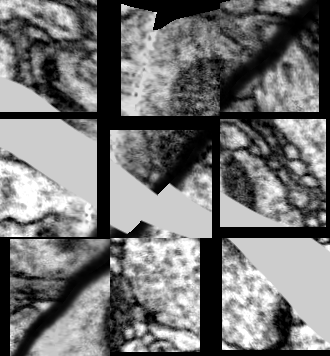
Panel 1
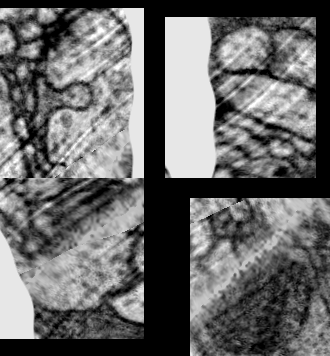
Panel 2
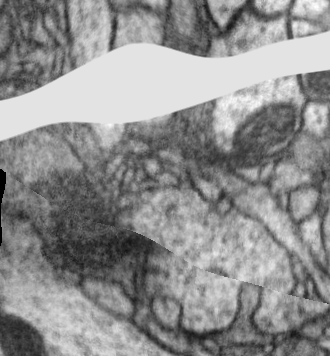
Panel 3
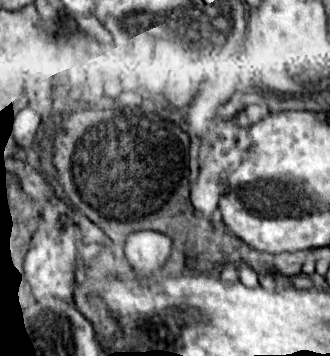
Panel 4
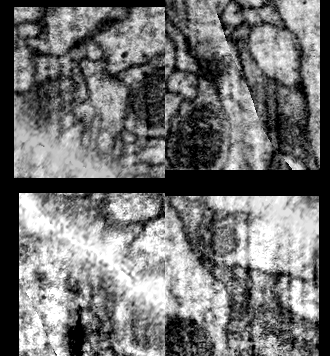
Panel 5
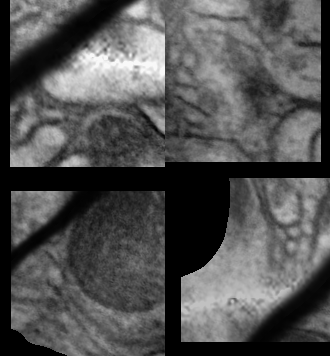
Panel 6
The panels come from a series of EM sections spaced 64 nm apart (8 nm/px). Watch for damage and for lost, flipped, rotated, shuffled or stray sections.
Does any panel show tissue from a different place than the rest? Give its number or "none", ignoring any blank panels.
5

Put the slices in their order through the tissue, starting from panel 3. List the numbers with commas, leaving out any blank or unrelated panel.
3, 2, 1, 6, 4

